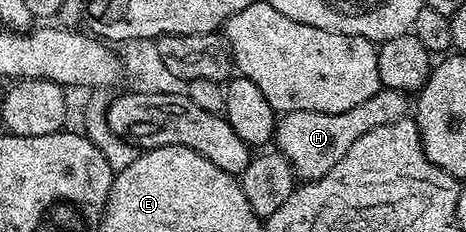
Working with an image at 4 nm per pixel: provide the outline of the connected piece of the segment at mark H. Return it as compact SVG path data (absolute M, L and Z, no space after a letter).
M381 87L366 103L358 107L350 107L350 111L341 113L315 113L314 111L294 111L285 113L276 122L274 145L285 159L292 165L292 172L301 182L307 183L322 179L366 131L374 131L374 127L382 127L386 123L405 120L410 109L410 101L405 94Z

